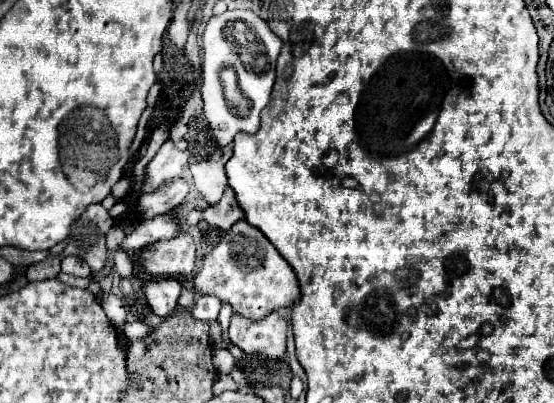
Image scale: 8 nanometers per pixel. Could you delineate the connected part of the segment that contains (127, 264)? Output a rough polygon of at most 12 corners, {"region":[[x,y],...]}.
{"region":[[115,252],[115,270],[119,276],[129,278],[133,272],[129,256]]}

